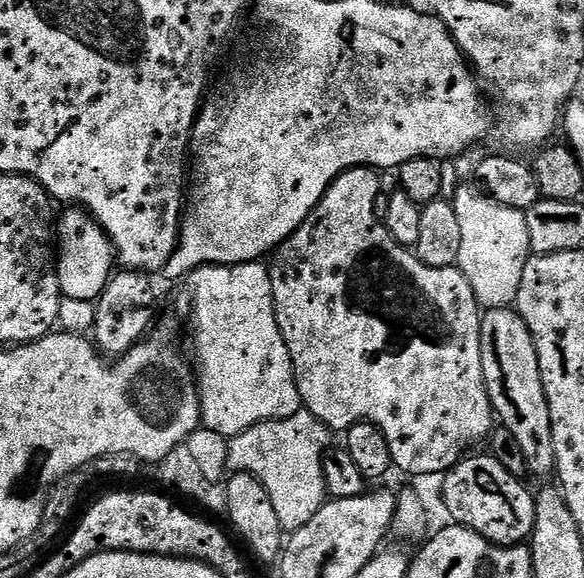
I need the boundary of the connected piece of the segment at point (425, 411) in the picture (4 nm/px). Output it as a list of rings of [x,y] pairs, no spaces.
[[[353,167],[350,171],[342,173],[342,175],[329,186],[327,193],[319,201],[319,205],[307,217],[307,221],[303,221],[303,225],[299,225],[299,229],[292,235],[292,237],[285,240],[276,251],[272,252],[271,260],[273,259],[273,263],[270,262],[268,268],[269,276],[271,277],[271,285],[273,286],[273,304],[275,305],[275,313],[277,314],[277,324],[279,325],[279,333],[283,333],[283,341],[291,353],[295,381],[297,382],[297,388],[301,394],[304,410],[312,413],[333,433],[344,433],[348,431],[349,428],[354,427],[356,423],[374,423],[374,425],[376,425],[376,427],[383,433],[383,437],[391,449],[393,467],[396,468],[396,470],[406,471],[409,475],[439,474],[438,476],[440,476],[442,473],[452,471],[453,468],[461,462],[463,456],[468,452],[465,450],[467,450],[472,443],[477,443],[480,439],[488,440],[495,427],[495,412],[491,405],[491,401],[489,400],[489,394],[485,388],[485,378],[483,377],[483,357],[481,356],[481,316],[483,314],[483,308],[481,304],[477,302],[476,293],[473,292],[471,282],[468,281],[467,277],[464,276],[464,273],[462,273],[458,266],[432,267],[431,265],[427,265],[421,259],[418,259],[416,254],[414,254],[410,248],[400,247],[395,241],[395,237],[391,237],[391,233],[385,228],[384,222],[375,217],[375,201],[376,198],[383,193],[381,179],[377,175],[380,174],[371,167]]]

